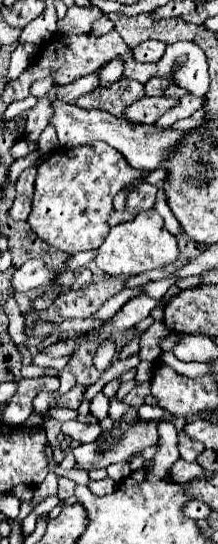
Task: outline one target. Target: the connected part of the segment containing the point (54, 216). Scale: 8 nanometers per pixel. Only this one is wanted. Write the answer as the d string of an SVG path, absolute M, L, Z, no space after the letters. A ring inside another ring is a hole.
M92 142L86 146L74 146L64 152L54 152L38 164L28 224L44 242L62 252L76 254L82 250L96 250L106 240L110 226L128 222L138 212L150 210L154 206L158 188L140 182L142 174L144 172L134 170L126 158L118 154L118 150L106 146L106 142ZM130 184L136 184L136 188L128 194L126 208L116 212L112 200L124 186Z

